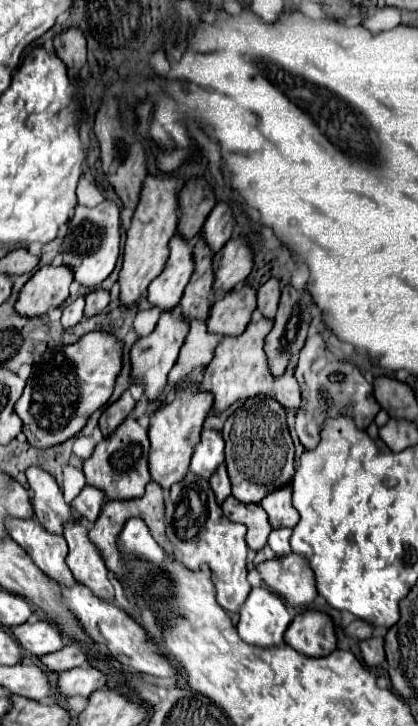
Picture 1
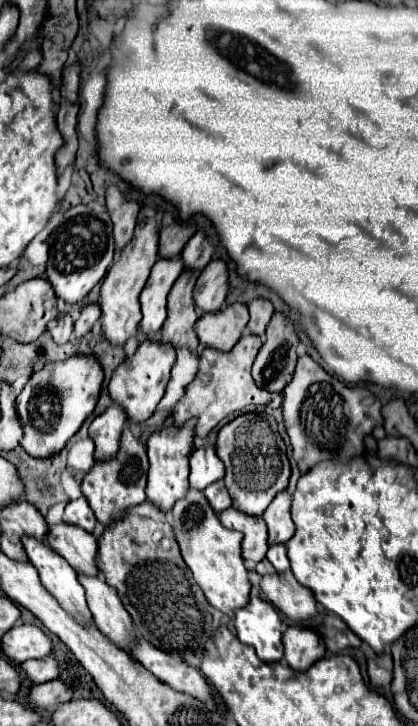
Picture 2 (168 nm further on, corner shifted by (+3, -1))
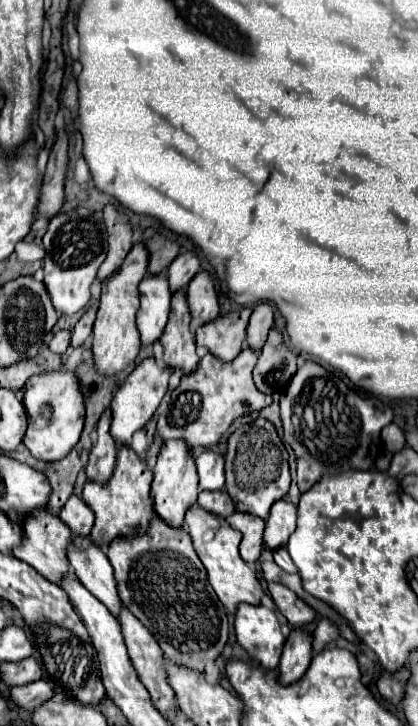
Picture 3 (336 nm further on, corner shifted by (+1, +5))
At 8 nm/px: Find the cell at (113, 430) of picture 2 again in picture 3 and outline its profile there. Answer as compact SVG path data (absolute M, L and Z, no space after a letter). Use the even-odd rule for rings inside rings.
M106 410L98 422L98 442L90 450L90 460L86 466L86 476L92 482L106 484L114 472L118 448L110 436L110 410Z

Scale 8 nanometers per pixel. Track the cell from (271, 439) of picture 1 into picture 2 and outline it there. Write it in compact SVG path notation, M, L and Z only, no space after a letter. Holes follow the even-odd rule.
M246 412L224 424L216 442L218 458L226 464L226 488L232 496L232 506L244 514L260 516L280 490L286 490L290 478L290 462L286 456L284 440L280 438L278 424L272 414Z

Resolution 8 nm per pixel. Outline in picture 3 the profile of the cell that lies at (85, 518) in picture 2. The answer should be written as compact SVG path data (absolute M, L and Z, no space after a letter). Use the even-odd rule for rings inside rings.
M70 496L60 512L60 520L68 524L68 528L78 536L90 536L94 526L94 514L86 506L86 502L78 496Z

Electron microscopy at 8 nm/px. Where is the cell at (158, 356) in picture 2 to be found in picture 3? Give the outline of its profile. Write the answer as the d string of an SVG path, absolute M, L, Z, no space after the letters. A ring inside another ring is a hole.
M146 358L132 370L132 374L126 378L126 382L118 388L118 392L114 394L114 400L112 400L112 426L110 426L110 434L112 434L114 442L118 444L118 448L130 446L132 434L136 430L144 428L144 424L152 418L152 414L156 412L156 408L160 406L160 402L168 390L170 374L172 374L172 368L158 364L154 358Z

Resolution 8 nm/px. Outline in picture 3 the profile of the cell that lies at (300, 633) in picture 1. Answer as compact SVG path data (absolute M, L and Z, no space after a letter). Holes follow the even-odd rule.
M300 628L292 630L290 636L286 638L282 658L278 664L278 682L284 686L298 682L308 670L310 660L312 660L312 636L302 632Z

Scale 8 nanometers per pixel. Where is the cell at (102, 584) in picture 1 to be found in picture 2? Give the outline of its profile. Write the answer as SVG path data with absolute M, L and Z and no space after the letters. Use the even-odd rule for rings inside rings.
M78 572L78 582L86 590L88 608L92 612L94 624L102 630L102 634L110 636L110 640L118 642L122 650L130 654L130 642L134 638L132 618L122 606L118 592L104 582L100 576L86 576Z

